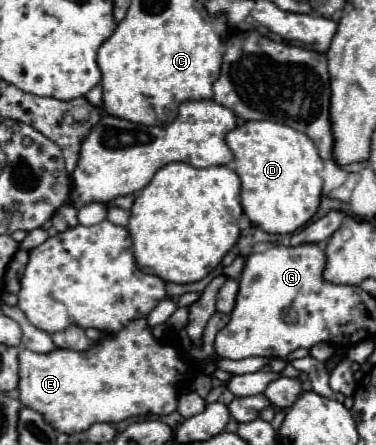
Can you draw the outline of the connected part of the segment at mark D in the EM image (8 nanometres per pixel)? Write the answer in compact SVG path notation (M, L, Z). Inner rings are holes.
M245 122L227 134L241 180L241 204L249 220L271 234L295 234L317 212L323 188L323 160L309 136L285 124Z

